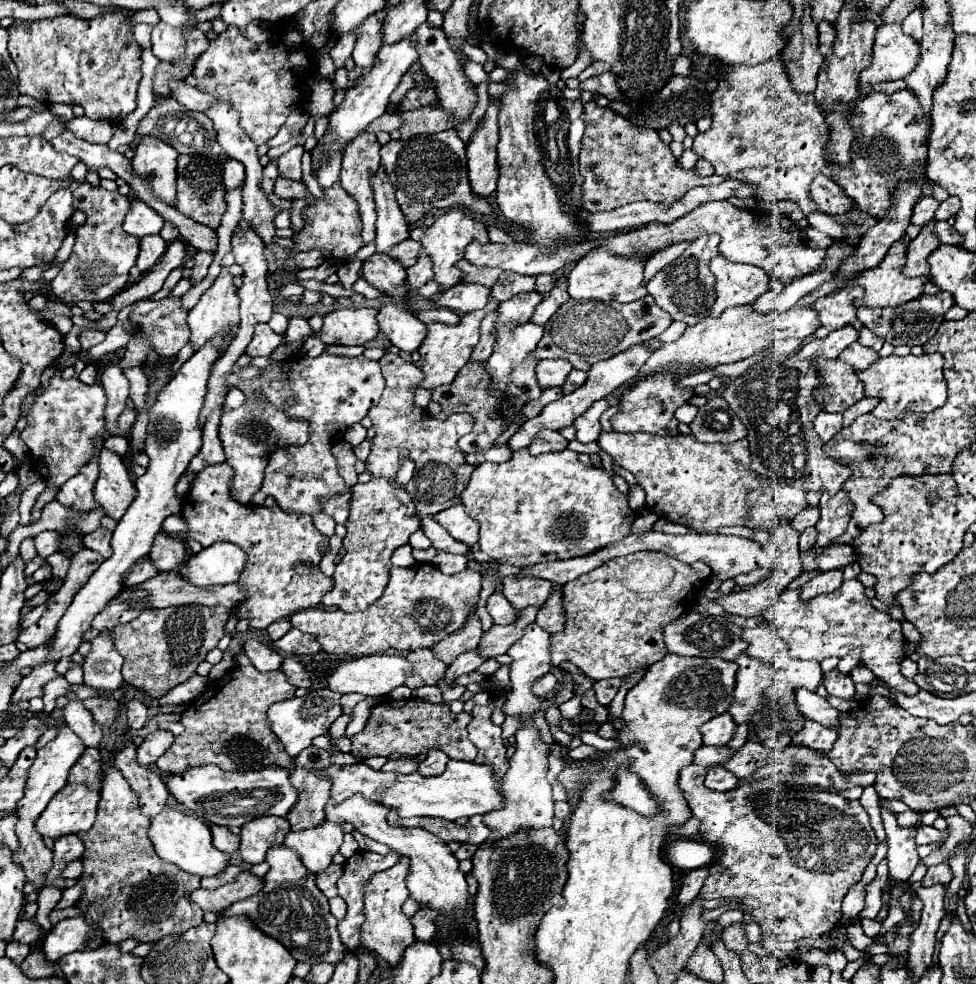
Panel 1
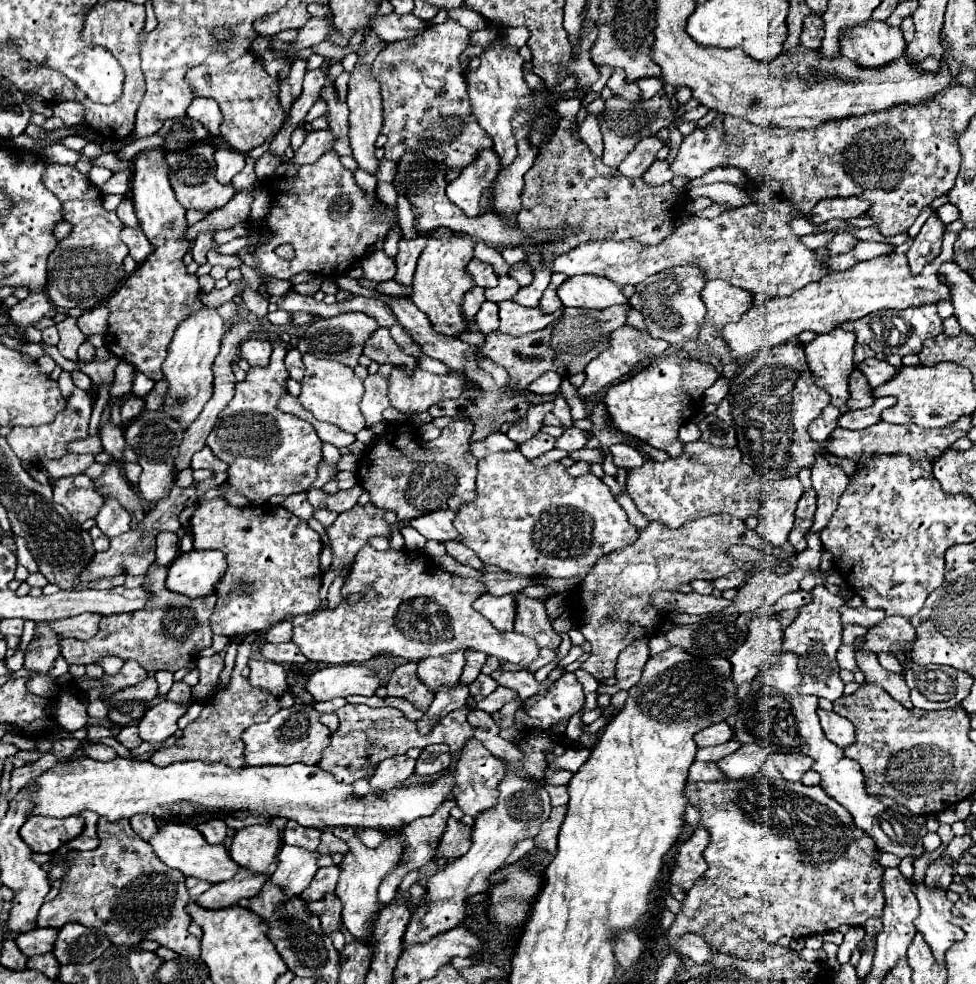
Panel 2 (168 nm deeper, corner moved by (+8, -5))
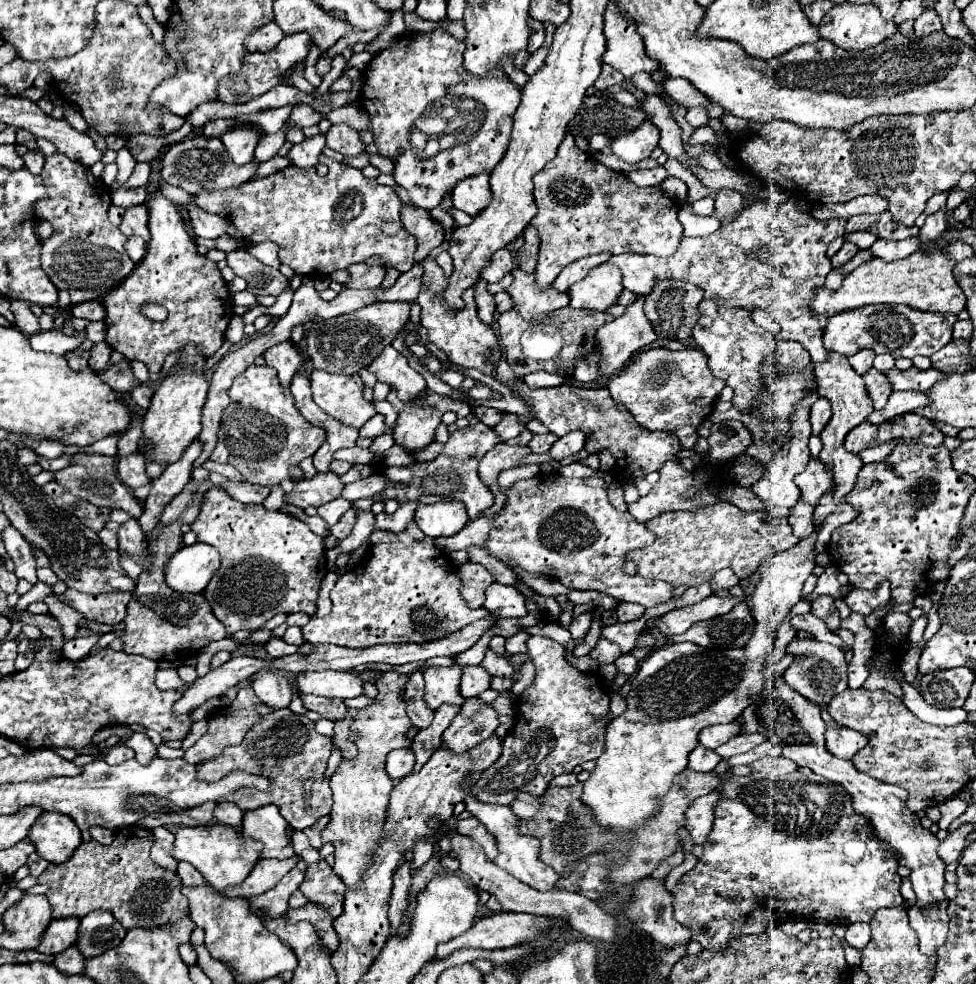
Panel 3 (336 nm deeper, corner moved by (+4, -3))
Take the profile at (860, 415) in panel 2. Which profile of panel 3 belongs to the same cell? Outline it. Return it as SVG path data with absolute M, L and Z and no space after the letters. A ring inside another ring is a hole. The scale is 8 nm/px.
M900 391L900 393L892 393L886 407L882 411L874 411L868 421L872 421L874 425L880 425L882 421L888 421L896 415L902 415L902 413L908 413L908 411L914 411L918 407L924 407L928 405L928 397L926 393L920 393L920 391Z

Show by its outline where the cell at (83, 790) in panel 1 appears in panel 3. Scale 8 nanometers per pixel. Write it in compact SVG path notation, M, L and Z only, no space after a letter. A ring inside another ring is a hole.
M46 811L42 813L28 837L36 845L36 853L48 863L64 863L72 857L74 849L82 843L82 833L68 815Z

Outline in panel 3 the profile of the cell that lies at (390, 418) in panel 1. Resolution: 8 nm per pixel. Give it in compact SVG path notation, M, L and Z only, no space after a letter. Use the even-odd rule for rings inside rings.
M476 423L476 425L468 425L464 429L456 429L454 433L450 433L450 439L444 445L444 451L434 461L426 461L426 463L416 461L408 467L386 467L386 469L382 469L382 473L390 481L406 485L402 489L388 487L382 495L396 499L398 503L416 501L420 505L458 499L466 505L470 519L476 519L476 517L480 517L482 511L486 511L488 507L494 505L492 491L478 477L478 463L498 443L500 443L500 437L496 437L494 429L484 425L484 423Z

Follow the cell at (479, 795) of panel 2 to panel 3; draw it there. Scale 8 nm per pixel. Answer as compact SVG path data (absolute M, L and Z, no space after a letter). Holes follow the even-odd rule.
M472 795L466 797L466 809L480 821L486 825L486 829L490 833L496 835L498 839L498 857L494 859L494 863L498 867L502 867L506 873L510 873L512 877L516 877L518 881L526 883L528 887L536 889L536 891L556 891L556 877L558 873L544 865L540 861L540 843L538 839L534 837L522 837L518 833L518 819L514 817L512 809L510 807L504 807L504 805L488 805L488 803L480 803L478 799L474 799Z

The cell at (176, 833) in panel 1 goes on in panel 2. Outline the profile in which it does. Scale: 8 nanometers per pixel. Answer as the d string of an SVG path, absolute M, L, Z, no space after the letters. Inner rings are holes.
M178 823L160 825L158 833L150 839L150 845L162 863L166 863L172 869L182 871L186 877L196 877L196 879L204 879L210 883L220 883L220 881L234 877L238 871L238 865L232 863L224 845L206 843L206 839L200 835L200 831L196 831L188 825L178 825Z

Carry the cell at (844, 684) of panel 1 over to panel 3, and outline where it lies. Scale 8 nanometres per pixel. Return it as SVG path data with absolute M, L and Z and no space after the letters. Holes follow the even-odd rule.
M794 639L788 645L790 653L800 653L804 655L804 659L794 661L792 667L788 669L788 673L784 673L784 681L798 691L800 695L804 695L808 701L816 703L816 705L828 705L832 701L832 697L836 697L838 693L842 693L844 689L848 689L848 675L846 675L846 659L842 649L828 645L828 643L820 643L820 641L808 641L808 639Z

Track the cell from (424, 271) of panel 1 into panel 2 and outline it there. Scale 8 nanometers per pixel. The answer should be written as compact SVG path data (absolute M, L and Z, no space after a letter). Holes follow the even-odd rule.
M416 239L416 241L400 241L400 251L396 255L396 265L398 271L394 275L394 281L400 285L410 285L414 279L414 271L416 271L416 261L424 249L424 239Z

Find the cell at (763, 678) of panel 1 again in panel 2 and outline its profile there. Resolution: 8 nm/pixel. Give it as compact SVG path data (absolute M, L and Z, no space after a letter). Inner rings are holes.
M758 615L750 619L746 643L730 657L732 681L736 687L752 681L760 669L770 667L782 651L782 629L776 615Z

